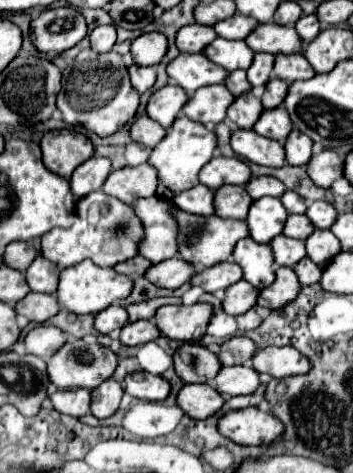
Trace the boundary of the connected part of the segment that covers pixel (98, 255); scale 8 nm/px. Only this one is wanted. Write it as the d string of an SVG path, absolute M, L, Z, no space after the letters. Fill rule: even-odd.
M93 191L77 203L77 221L69 229L51 229L41 237L41 255L59 269L73 267L85 259L91 259L99 267L115 267L117 263L139 255L139 243L143 237L143 223L135 215L133 205L105 195L103 191ZM117 225L123 225L123 231L117 229Z

